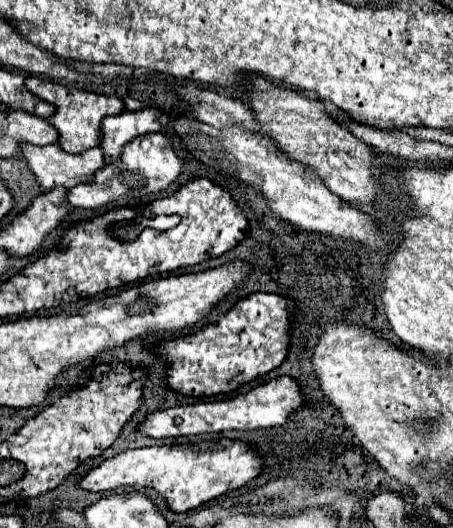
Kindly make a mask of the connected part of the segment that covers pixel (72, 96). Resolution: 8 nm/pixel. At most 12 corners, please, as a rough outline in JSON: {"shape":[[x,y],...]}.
{"shape":[[29,76],[25,86],[55,106],[59,144],[79,154],[101,144],[103,118],[123,100]]}

